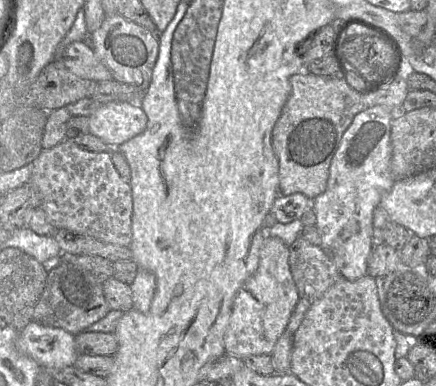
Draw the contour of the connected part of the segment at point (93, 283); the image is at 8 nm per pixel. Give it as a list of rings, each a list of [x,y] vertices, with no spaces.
[[[61,261],[47,273],[45,288],[34,307],[33,321],[63,329],[73,335],[85,331],[111,310],[104,297],[102,283],[88,271],[70,262]]]

